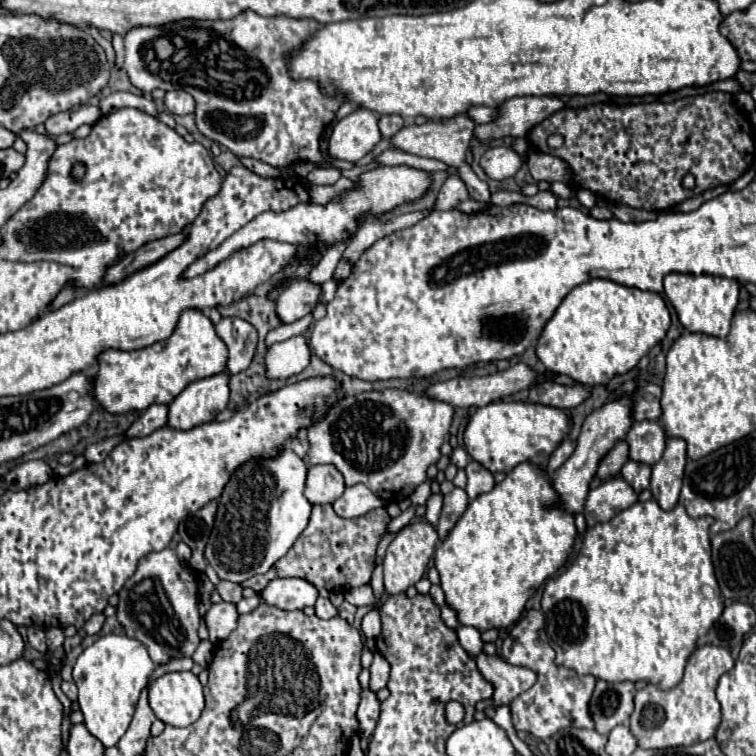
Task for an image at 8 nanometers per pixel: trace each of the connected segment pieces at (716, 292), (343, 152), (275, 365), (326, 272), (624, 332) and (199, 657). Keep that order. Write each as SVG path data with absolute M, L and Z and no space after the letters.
M671 273L665 277L665 295L675 307L683 327L691 333L707 333L715 337L727 337L731 329L731 317L739 301L739 283L727 277L715 275L683 275Z
M357 109L335 125L329 137L329 155L355 163L373 151L379 141L379 117L369 109Z
M303 335L271 345L265 357L267 377L273 379L287 379L291 375L299 375L307 365L309 365L309 345Z
M337 243L337 245L333 245L331 251L327 251L325 257L317 263L317 267L309 273L309 279L311 279L313 283L325 283L325 281L329 281L329 279L333 277L333 269L337 267L337 263L339 263L341 253L345 251L345 247L347 247L347 243Z
M591 279L577 285L559 305L537 341L539 361L583 385L603 385L613 375L631 371L667 333L669 309L659 293Z
M201 641L197 651L193 653L193 661L199 663L201 667L207 667L213 659L213 643L211 641Z

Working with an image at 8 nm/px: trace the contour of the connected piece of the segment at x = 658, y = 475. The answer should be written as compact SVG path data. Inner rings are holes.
M669 437L661 461L653 465L651 487L649 487L653 499L665 511L673 509L679 501L685 463L687 463L687 443L683 439Z

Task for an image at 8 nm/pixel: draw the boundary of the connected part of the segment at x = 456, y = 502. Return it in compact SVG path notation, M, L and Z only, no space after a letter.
M453 489L451 493L445 495L443 499L443 511L439 517L439 525L437 525L437 535L439 539L445 539L449 535L449 531L455 527L455 523L459 521L459 517L463 515L463 511L467 509L469 497L463 489Z

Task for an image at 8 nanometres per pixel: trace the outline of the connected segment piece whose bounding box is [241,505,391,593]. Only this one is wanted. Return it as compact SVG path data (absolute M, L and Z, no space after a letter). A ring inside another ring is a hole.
M313 505L309 525L301 533L301 537L295 541L295 545L289 549L289 553L283 559L279 559L267 573L251 577L249 581L243 581L241 587L251 587L255 593L261 593L267 587L267 583L277 577L301 577L313 583L317 589L327 589L335 593L347 593L353 587L367 585L375 569L377 545L381 537L385 535L389 521L391 517L383 507L373 509L367 515L357 517L357 519L343 519L333 511L331 505ZM311 535L319 535L323 541L319 557L309 557L305 553L305 541Z

